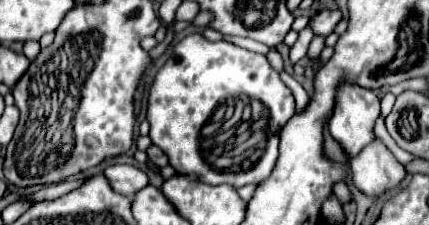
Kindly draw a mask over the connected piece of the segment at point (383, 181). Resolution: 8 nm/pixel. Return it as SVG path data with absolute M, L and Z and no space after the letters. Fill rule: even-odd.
M377 136L351 160L351 170L355 186L369 196L379 196L405 176L403 164Z

